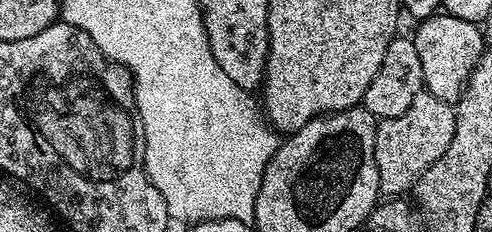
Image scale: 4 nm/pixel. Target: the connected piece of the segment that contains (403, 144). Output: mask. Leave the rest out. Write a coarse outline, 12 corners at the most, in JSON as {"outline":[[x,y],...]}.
{"outline":[[422,91],[378,121],[382,194],[405,195],[451,147],[454,106]]}

